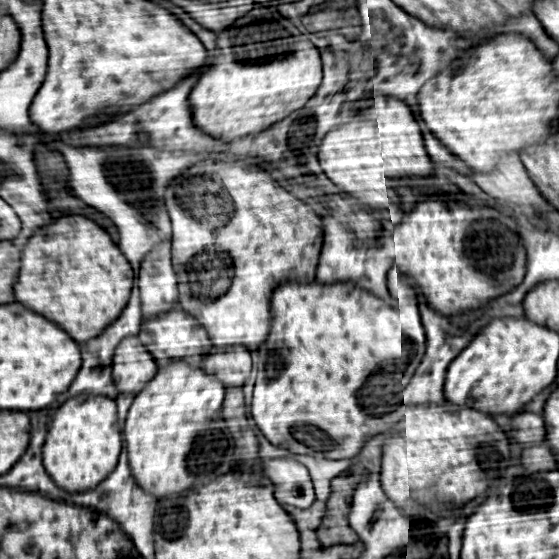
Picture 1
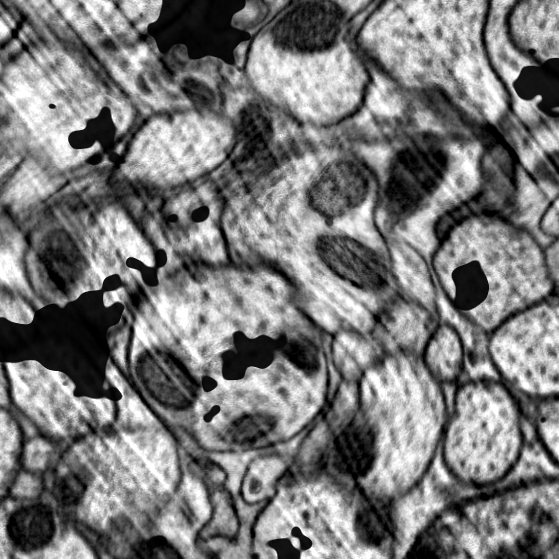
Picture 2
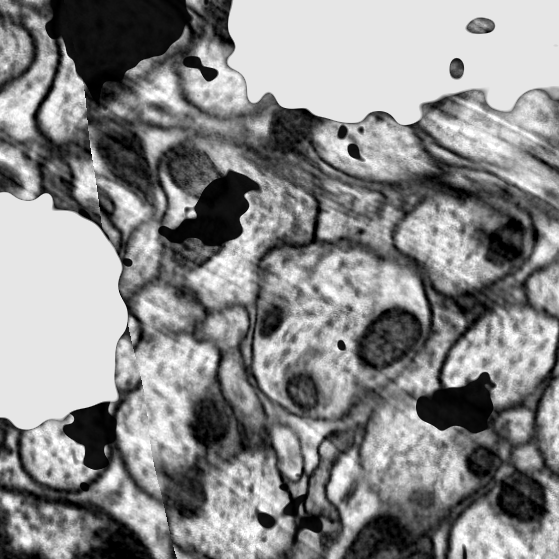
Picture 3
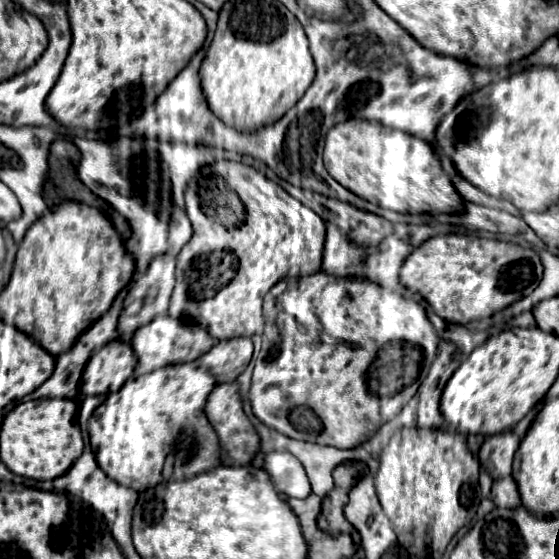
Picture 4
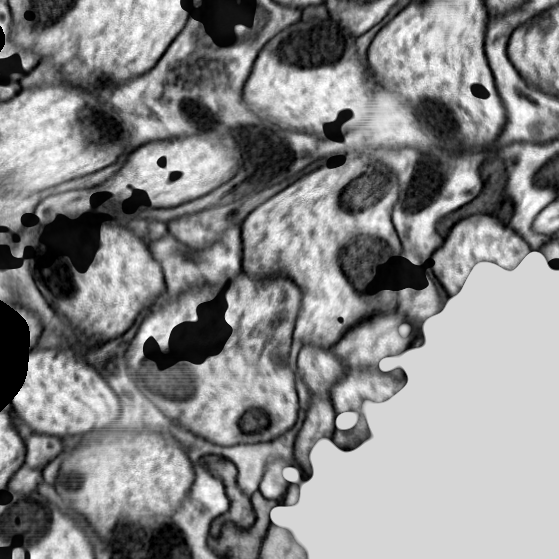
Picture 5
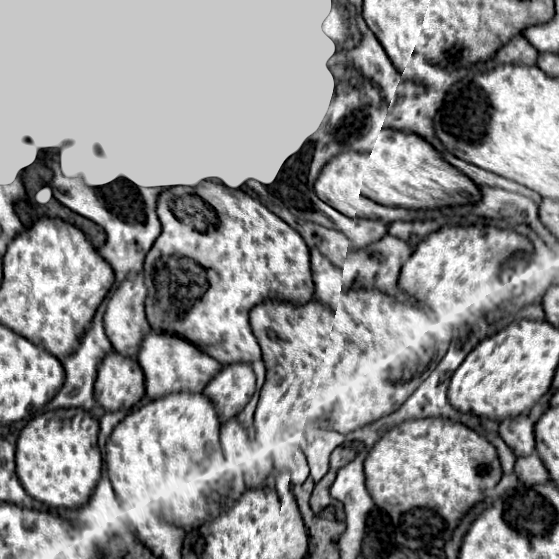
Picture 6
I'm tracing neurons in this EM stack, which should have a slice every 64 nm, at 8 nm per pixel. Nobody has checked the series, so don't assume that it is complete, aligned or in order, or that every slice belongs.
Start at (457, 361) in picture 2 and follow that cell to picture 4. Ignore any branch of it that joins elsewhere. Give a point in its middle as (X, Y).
(109, 372)

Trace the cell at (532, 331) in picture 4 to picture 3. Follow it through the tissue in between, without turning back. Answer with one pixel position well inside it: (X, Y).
(511, 351)

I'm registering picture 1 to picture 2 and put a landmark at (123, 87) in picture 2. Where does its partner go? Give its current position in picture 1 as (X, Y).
(437, 77)

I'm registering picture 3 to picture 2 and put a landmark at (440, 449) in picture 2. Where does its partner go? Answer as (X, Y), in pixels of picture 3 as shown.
(116, 454)

